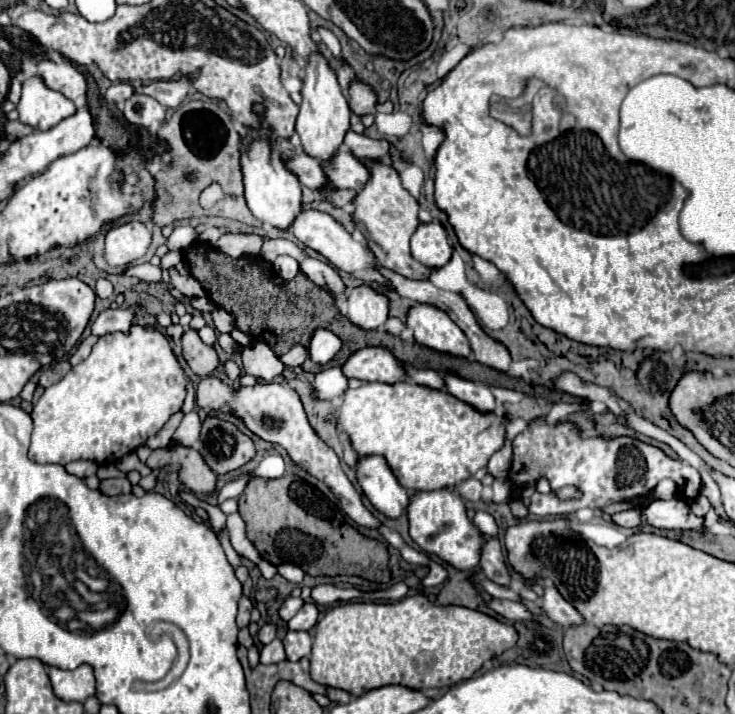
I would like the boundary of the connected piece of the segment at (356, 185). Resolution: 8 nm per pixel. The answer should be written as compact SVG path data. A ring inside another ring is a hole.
M341 147L329 161L321 163L325 173L325 185L317 189L321 199L329 199L337 189L359 191L369 181L369 169L351 155L347 147Z

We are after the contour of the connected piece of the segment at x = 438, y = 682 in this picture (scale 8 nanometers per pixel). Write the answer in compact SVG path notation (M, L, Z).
M425 595L395 603L339 603L315 625L311 651L313 681L337 687L353 697L385 685L405 685L415 691L451 687L471 679L487 659L517 643L517 631L481 611L455 605L433 605Z

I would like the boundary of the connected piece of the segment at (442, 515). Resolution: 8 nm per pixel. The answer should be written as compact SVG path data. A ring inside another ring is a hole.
M451 489L421 491L415 497L411 497L407 517L409 517L409 535L423 551L437 555L439 559L443 559L445 563L449 563L459 571L475 571L479 567L485 535L467 517L465 503L457 493L453 493Z

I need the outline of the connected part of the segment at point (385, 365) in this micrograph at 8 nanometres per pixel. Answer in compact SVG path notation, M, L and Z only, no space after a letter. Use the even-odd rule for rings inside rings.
M365 347L355 351L343 365L345 377L355 377L361 381L379 381L379 383L399 383L407 379L403 363L393 357L389 349L383 347Z

